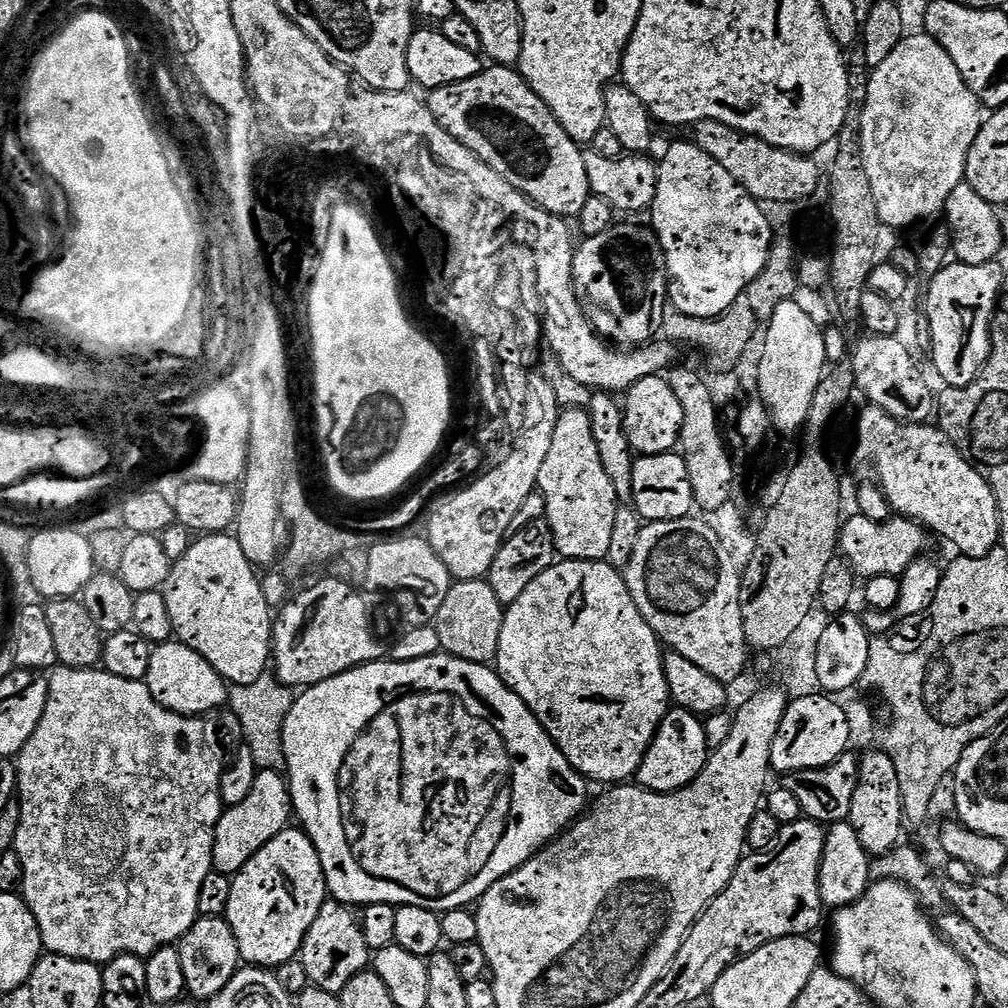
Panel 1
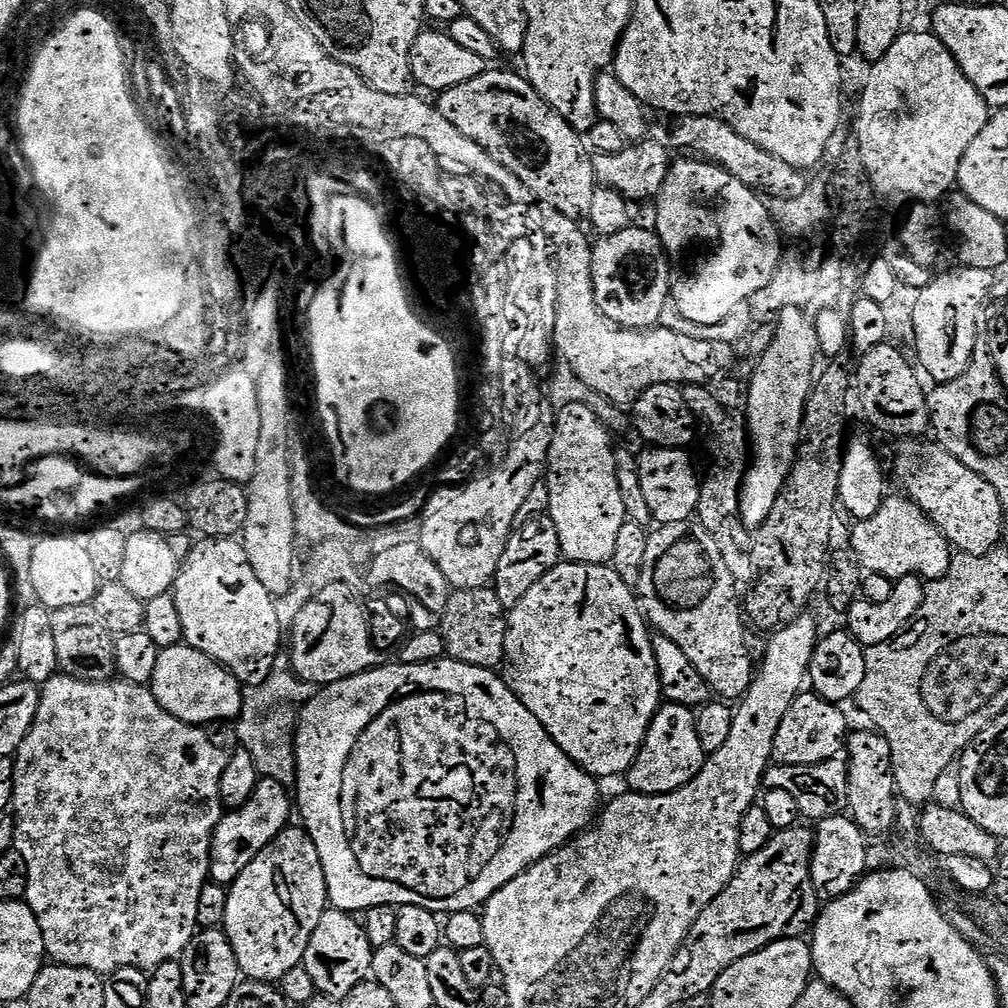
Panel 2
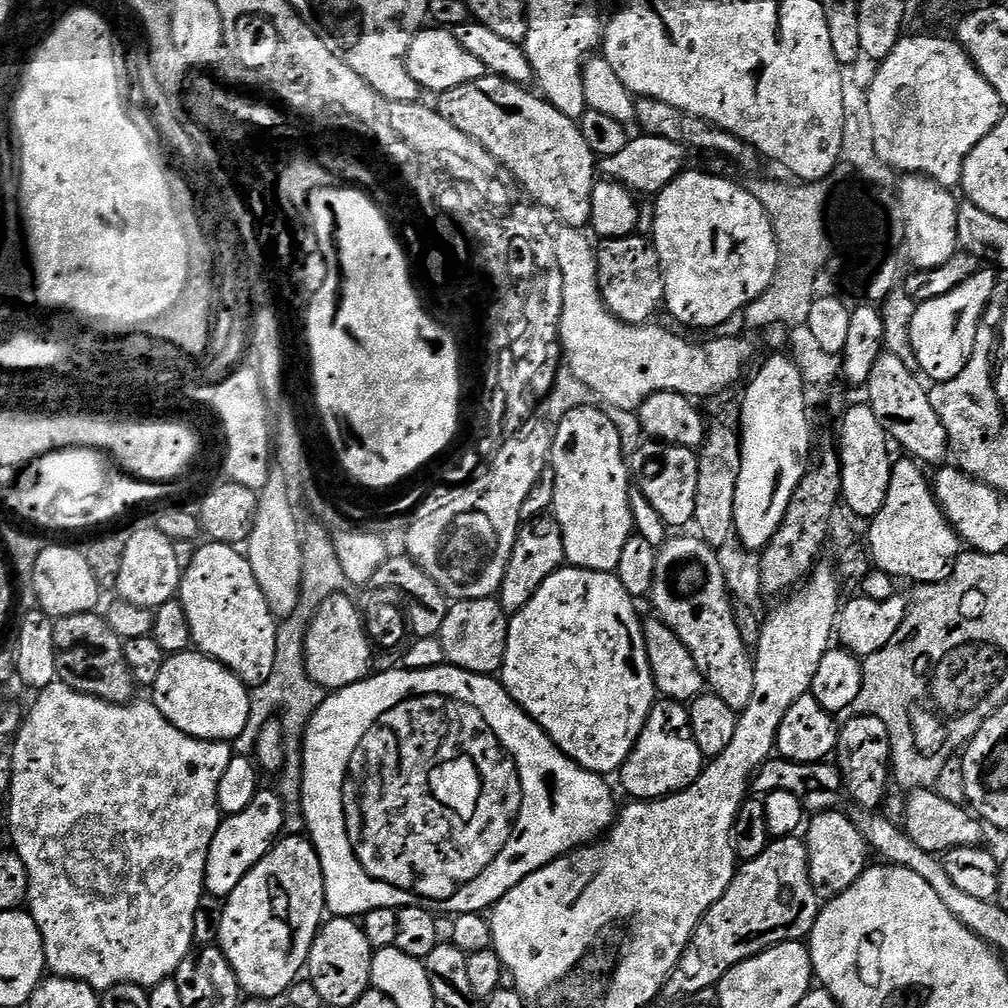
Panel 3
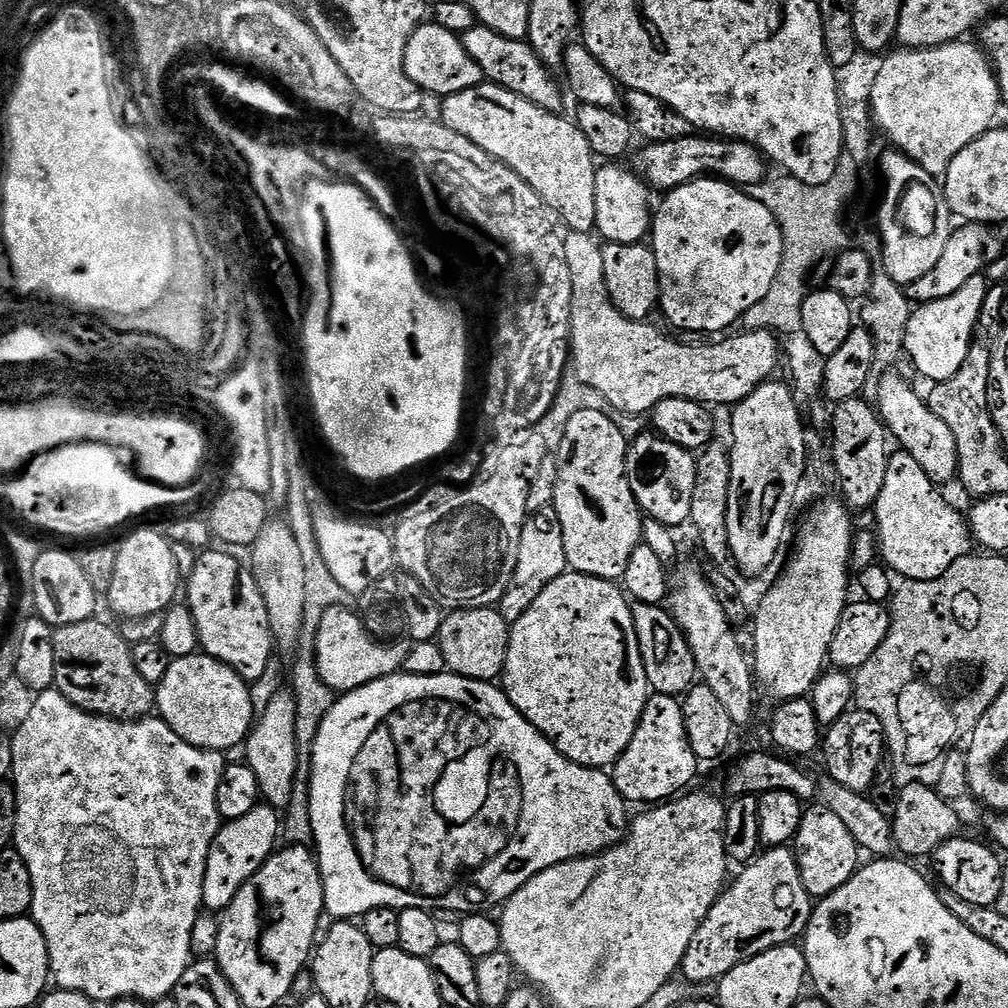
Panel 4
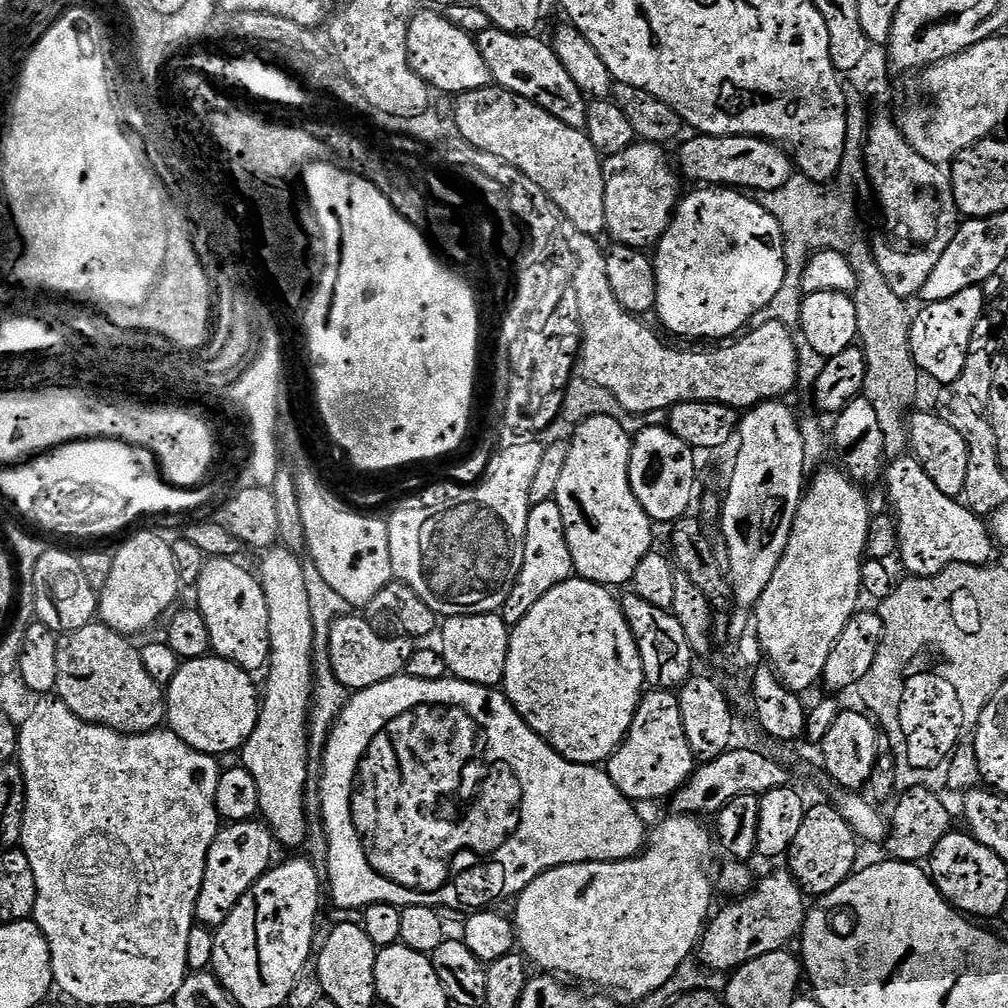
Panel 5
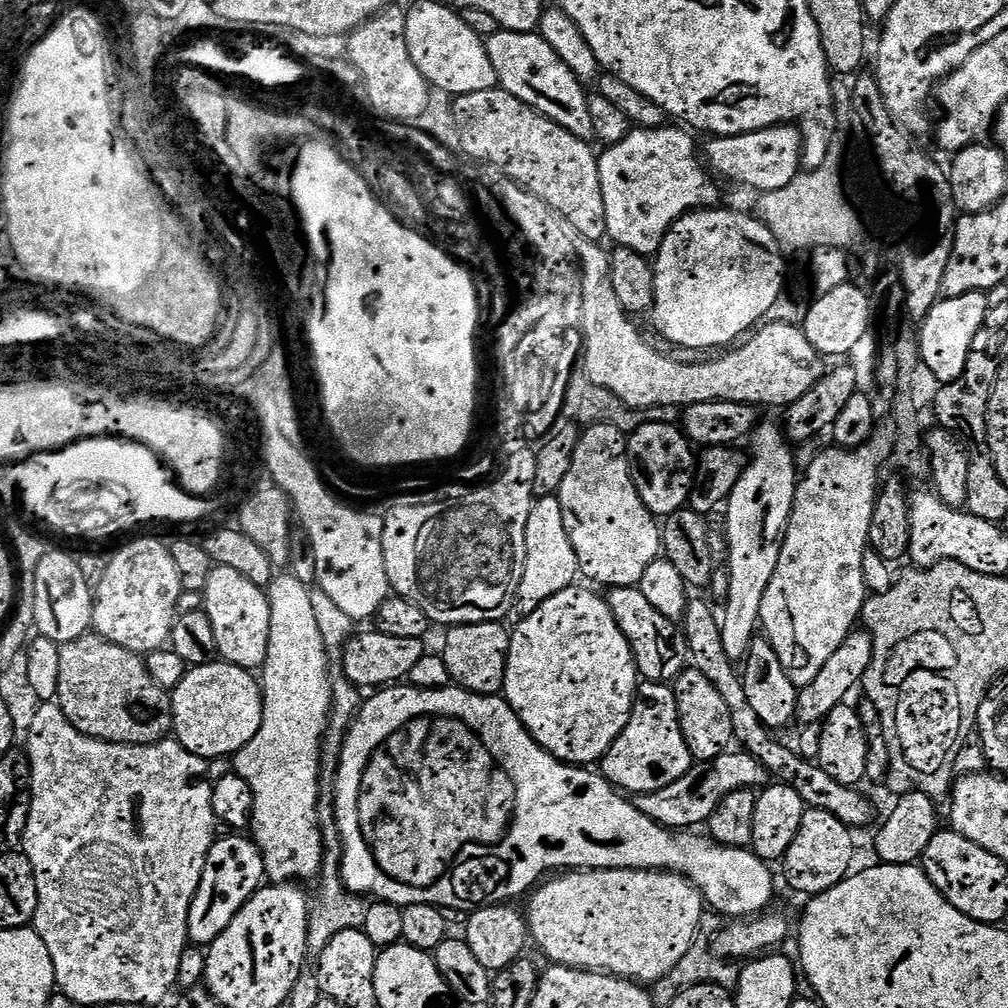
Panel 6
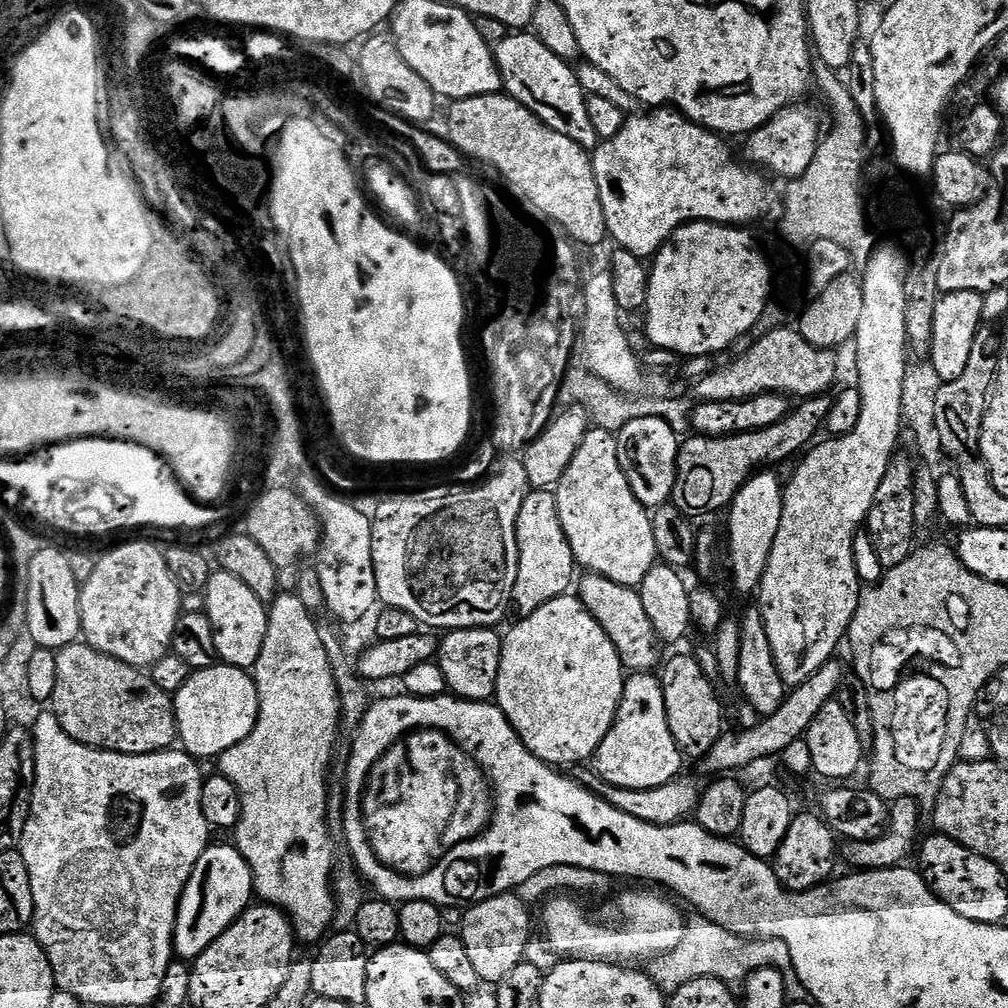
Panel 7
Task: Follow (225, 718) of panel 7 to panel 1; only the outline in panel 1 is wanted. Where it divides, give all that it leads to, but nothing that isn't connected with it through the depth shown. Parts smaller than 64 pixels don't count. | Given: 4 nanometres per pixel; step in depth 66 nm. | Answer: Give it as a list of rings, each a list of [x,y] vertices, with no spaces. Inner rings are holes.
[[[179,642],[157,644],[153,647],[146,683],[150,694],[154,694],[156,701],[166,710],[201,718],[212,714],[215,708],[223,709],[227,705],[230,691],[218,670],[214,670],[214,666],[210,666],[210,662],[202,658],[202,654]]]

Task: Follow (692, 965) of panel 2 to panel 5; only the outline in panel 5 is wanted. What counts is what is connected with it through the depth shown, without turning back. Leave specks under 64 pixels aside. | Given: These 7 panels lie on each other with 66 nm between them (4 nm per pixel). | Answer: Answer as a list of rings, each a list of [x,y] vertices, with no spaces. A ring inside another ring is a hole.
[[[787,870],[772,872],[746,896],[733,899],[711,917],[698,945],[698,960],[707,971],[731,974],[762,954],[782,952],[804,931],[806,893]]]

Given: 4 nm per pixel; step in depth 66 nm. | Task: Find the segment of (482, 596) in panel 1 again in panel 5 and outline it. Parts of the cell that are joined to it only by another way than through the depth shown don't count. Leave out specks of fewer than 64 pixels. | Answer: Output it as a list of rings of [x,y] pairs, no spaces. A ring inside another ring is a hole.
[[[503,615],[449,616],[441,625],[441,634],[438,648],[447,664],[449,675],[457,680],[488,687],[497,687],[503,683],[511,636],[510,626]]]

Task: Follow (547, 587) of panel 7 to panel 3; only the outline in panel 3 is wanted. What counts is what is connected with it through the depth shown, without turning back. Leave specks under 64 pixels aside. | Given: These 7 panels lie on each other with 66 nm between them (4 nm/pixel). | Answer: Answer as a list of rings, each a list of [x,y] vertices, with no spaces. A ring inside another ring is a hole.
[[[545,514],[525,520],[520,525],[520,533],[514,542],[514,550],[510,554],[510,566],[506,566],[506,578],[502,578],[502,586],[498,593],[501,608],[507,614],[515,614],[534,598],[538,586],[550,578],[558,569],[565,567],[564,539],[555,516]]]

